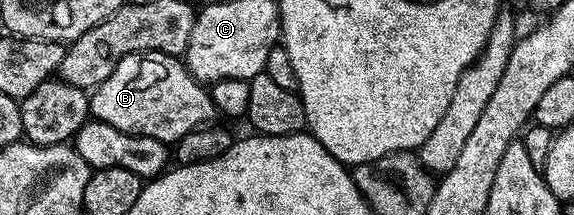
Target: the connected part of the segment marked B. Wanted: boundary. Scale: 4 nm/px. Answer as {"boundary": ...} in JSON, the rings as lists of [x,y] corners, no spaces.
{"boundary":[[[135,52],[123,56],[119,64],[89,94],[89,113],[119,132],[151,136],[166,144],[175,144],[187,132],[212,123],[218,117],[208,89],[193,77],[180,57],[163,52]]]}

